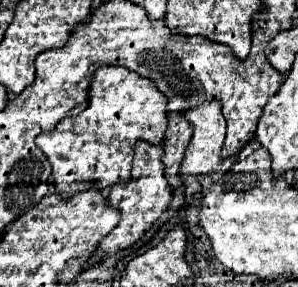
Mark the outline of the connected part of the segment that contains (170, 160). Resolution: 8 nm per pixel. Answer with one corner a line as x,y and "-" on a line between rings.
172,112
168,118
168,130
166,130
166,138
164,138
164,166
166,166
166,178
168,184
172,188
178,188
182,184
180,176
178,176
178,168
180,162
184,158
184,150
188,146
190,140
190,124
186,122
186,118
182,118
182,114

